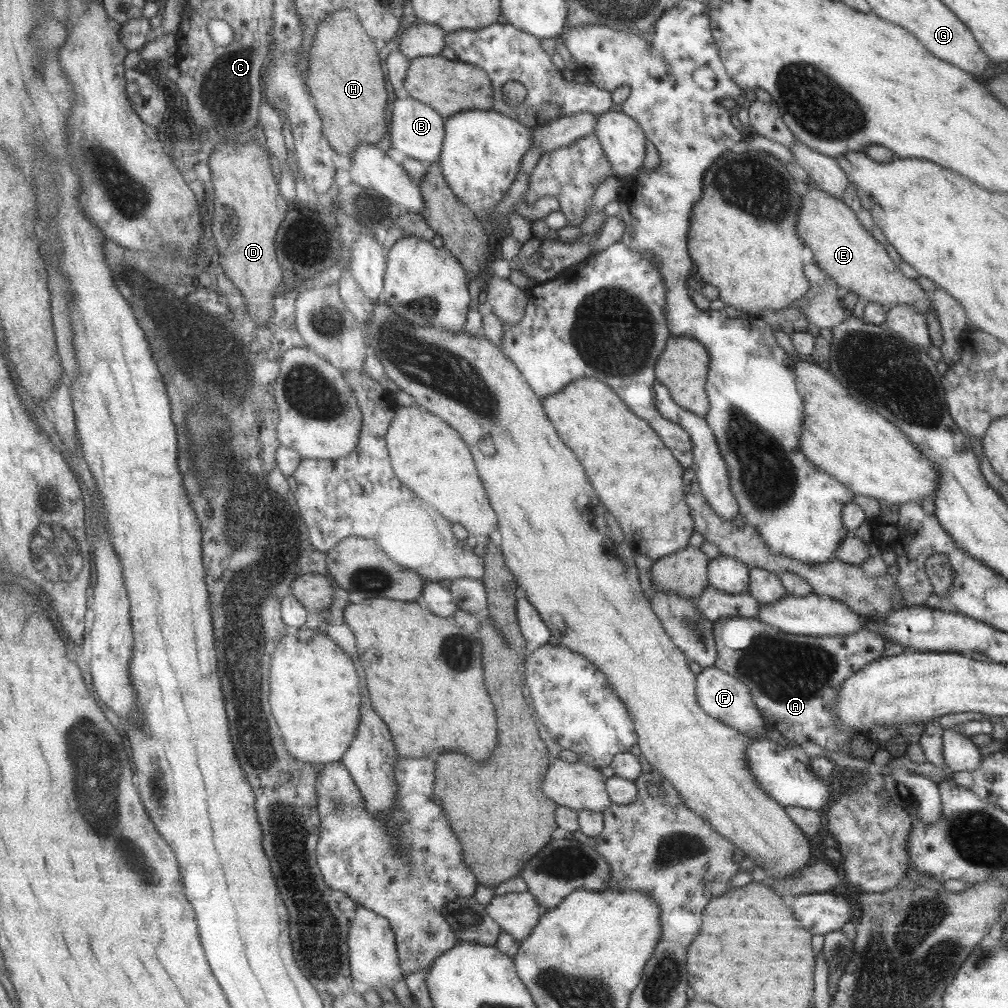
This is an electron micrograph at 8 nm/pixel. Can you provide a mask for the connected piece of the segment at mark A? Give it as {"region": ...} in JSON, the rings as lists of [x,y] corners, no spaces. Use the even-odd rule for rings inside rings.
{"region":[[[724,616],[717,619],[712,624],[712,635],[716,644],[713,667],[734,676],[748,687],[765,728],[777,730],[788,741],[796,742],[796,745],[812,742],[821,749],[834,753],[845,753],[845,744],[861,735],[859,731],[847,729],[837,721],[834,700],[845,678],[859,671],[865,664],[883,656],[885,640],[880,635],[865,629],[856,630],[850,635],[837,636],[787,634],[759,622],[756,618],[741,616]]]}

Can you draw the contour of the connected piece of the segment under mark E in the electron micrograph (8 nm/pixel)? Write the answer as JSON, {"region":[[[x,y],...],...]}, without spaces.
{"region":[[[810,182],[800,200],[800,209],[796,218],[797,239],[805,245],[807,259],[817,264],[817,267],[837,286],[845,288],[848,293],[868,302],[875,302],[885,308],[899,304],[909,304],[915,312],[926,314],[931,309],[925,292],[917,285],[915,279],[905,278],[898,266],[887,255],[884,247],[876,242],[871,234],[861,226],[854,213],[843,200],[831,196]]]}

